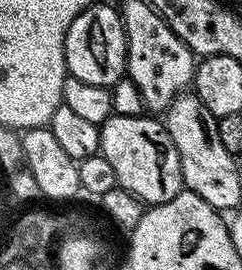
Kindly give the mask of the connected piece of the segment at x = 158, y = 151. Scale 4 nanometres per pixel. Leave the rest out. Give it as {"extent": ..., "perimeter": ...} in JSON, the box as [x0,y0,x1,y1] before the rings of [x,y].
{"extent":[100,114,182,207],"perimeter":[[[111,114],[108,120],[100,128],[100,152],[108,164],[112,164],[116,172],[116,180],[119,186],[123,186],[132,196],[136,196],[147,207],[159,206],[176,195],[181,194],[182,173],[180,172],[180,156],[176,156],[176,144],[172,144],[172,136],[168,136],[165,125],[158,122],[154,116],[120,116]]]}

